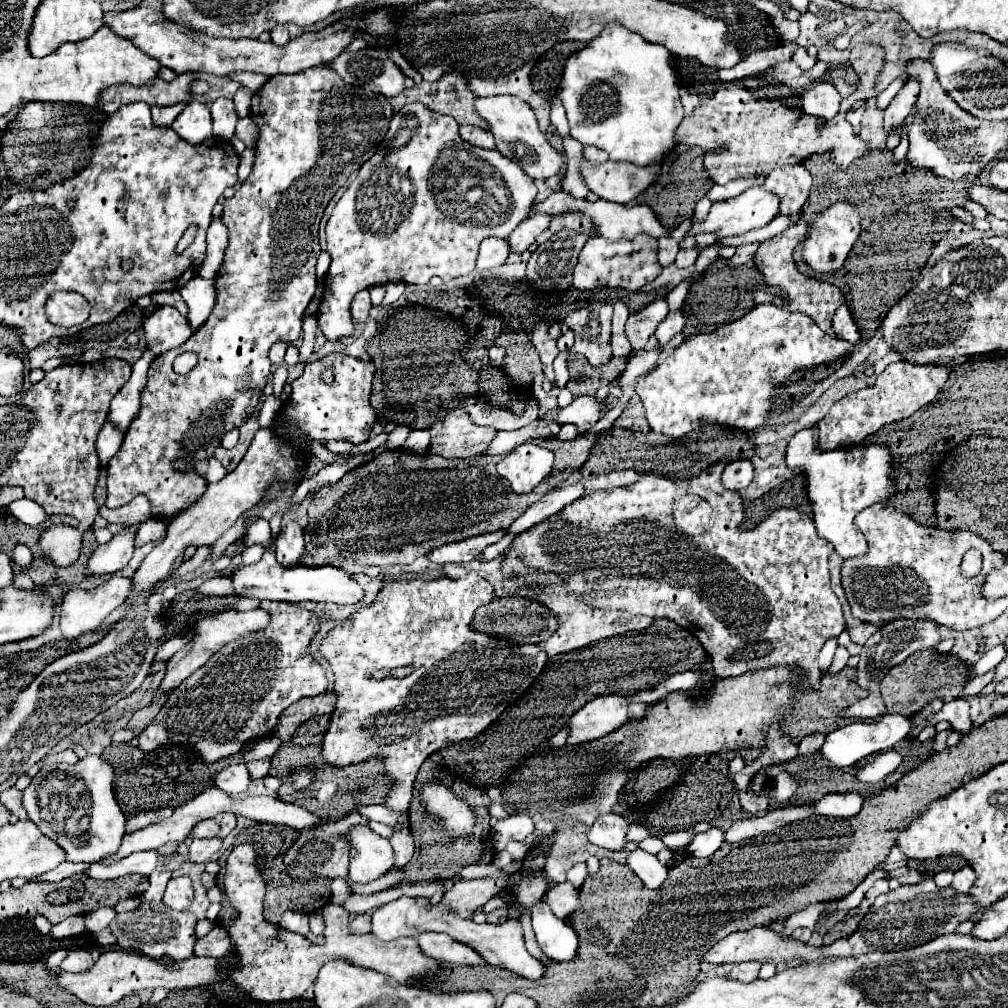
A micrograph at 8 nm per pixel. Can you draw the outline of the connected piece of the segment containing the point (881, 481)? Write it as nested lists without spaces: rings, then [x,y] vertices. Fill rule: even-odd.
[[[805,428],[791,436],[785,450],[785,462],[789,470],[799,470],[799,474],[805,478],[817,532],[835,546],[835,552],[841,558],[865,554],[867,542],[861,530],[855,526],[853,518],[873,502],[887,502],[897,494],[893,454],[879,444],[823,452],[815,444],[815,432],[811,428]]]

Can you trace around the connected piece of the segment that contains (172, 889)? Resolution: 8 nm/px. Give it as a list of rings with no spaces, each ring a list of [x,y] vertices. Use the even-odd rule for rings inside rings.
[[[189,876],[171,878],[163,896],[163,904],[173,910],[187,910],[193,900],[193,886]]]

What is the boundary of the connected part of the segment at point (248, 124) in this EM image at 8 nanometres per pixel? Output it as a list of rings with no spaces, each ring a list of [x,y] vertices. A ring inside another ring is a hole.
[[[241,118],[237,122],[237,128],[235,128],[235,136],[247,144],[247,148],[255,148],[255,142],[257,142],[257,126],[253,124],[251,118]]]

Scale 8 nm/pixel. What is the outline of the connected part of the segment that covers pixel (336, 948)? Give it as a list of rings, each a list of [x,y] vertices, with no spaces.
[[[243,842],[243,844],[239,844],[239,846],[235,846],[231,850],[231,854],[227,858],[223,884],[225,884],[225,894],[227,894],[229,902],[233,906],[237,906],[237,910],[239,910],[237,918],[227,928],[229,938],[231,938],[231,946],[233,946],[233,954],[235,954],[235,960],[237,960],[237,964],[229,972],[229,980],[233,984],[237,984],[243,992],[247,992],[255,1000],[277,1002],[277,1000],[299,998],[317,980],[317,974],[319,974],[321,966],[331,962],[331,960],[337,960],[337,958],[343,958],[347,962],[355,964],[355,966],[361,966],[361,968],[369,968],[369,970],[381,972],[381,974],[391,976],[391,978],[395,978],[397,982],[403,982],[403,984],[409,984],[409,980],[413,976],[425,976],[425,972],[433,972],[433,968],[437,968],[437,964],[439,964],[439,962],[429,960],[427,956],[421,956],[421,950],[417,948],[415,938],[397,938],[397,940],[391,940],[391,942],[381,942],[375,934],[353,934],[353,932],[349,932],[349,916],[351,914],[343,906],[337,906],[337,904],[331,902],[320,910],[325,921],[323,930],[325,942],[323,944],[313,946],[313,942],[309,938],[305,938],[301,934],[293,934],[293,932],[289,932],[285,928],[279,928],[277,924],[269,924],[263,918],[265,878],[259,872],[257,852],[255,852],[255,844],[253,842]]]

